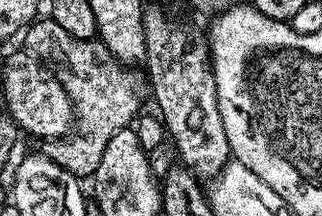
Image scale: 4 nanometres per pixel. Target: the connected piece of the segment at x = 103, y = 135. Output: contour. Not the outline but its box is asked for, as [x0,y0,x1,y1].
[23,20,141,179]

